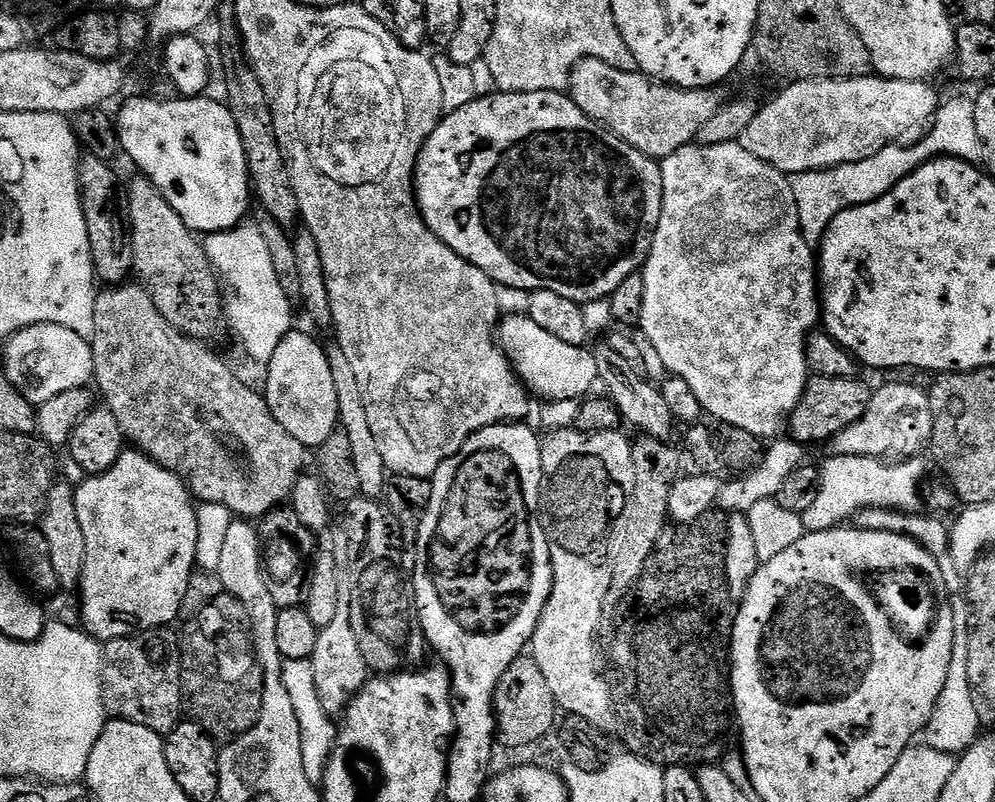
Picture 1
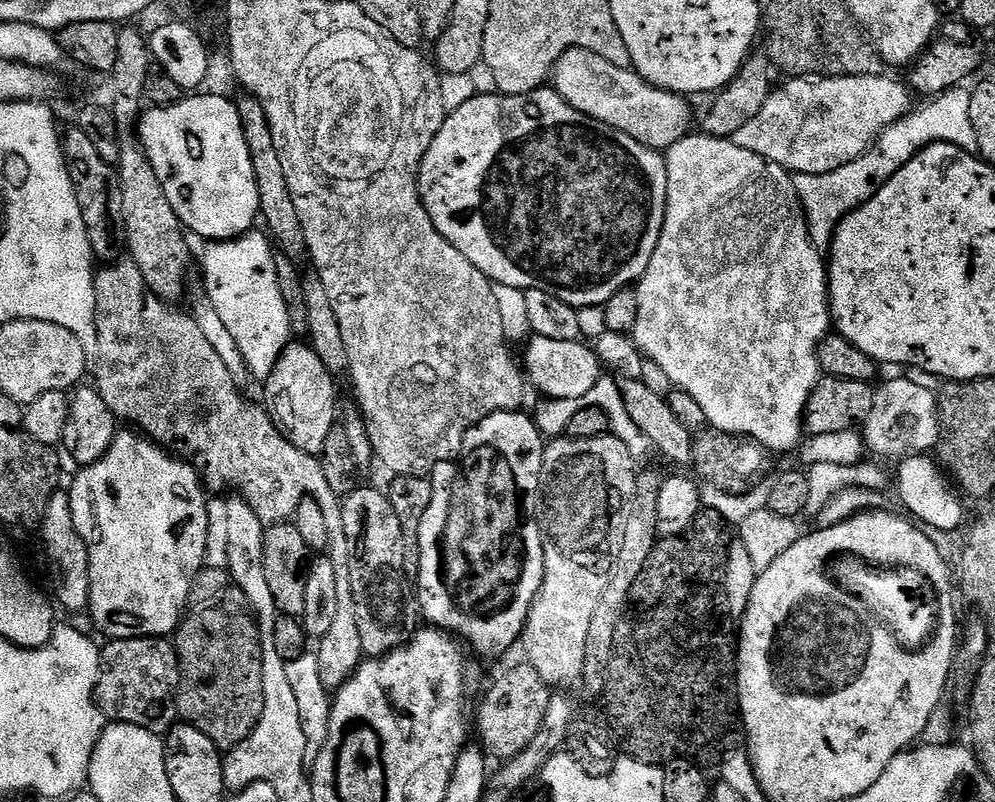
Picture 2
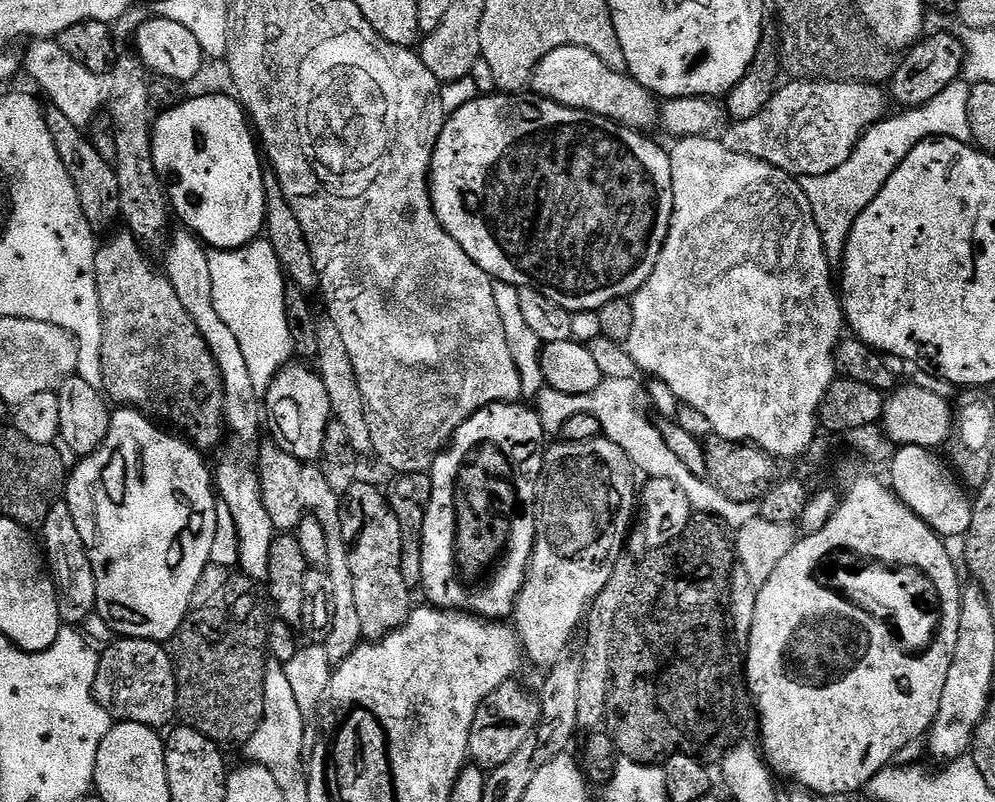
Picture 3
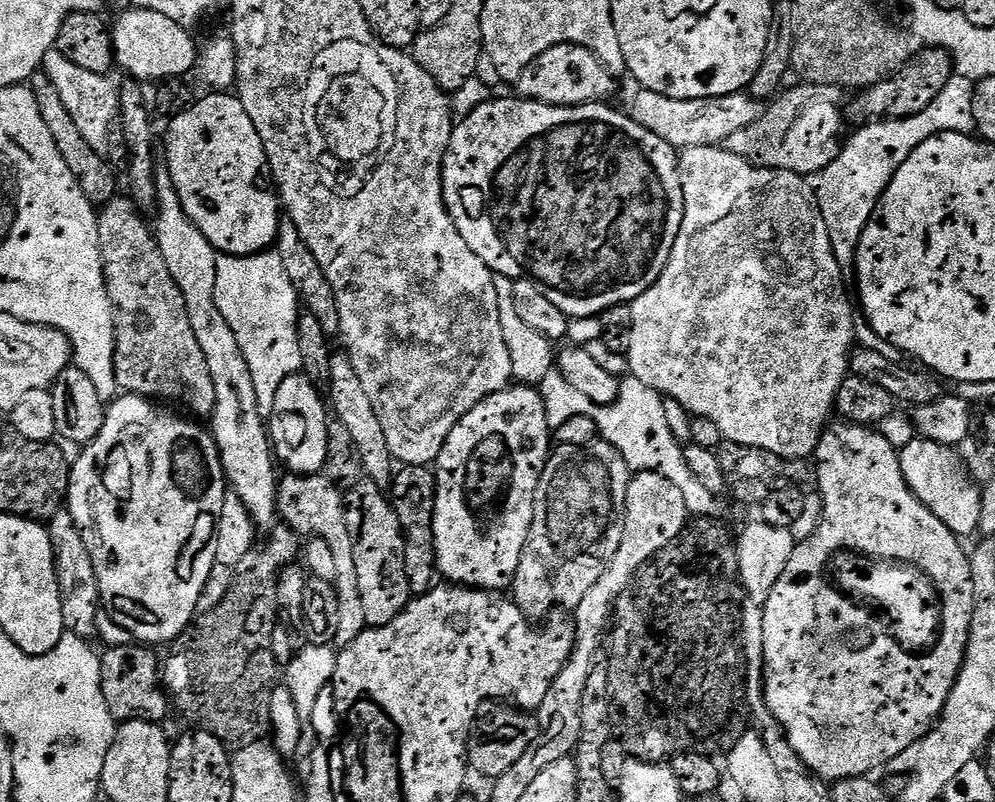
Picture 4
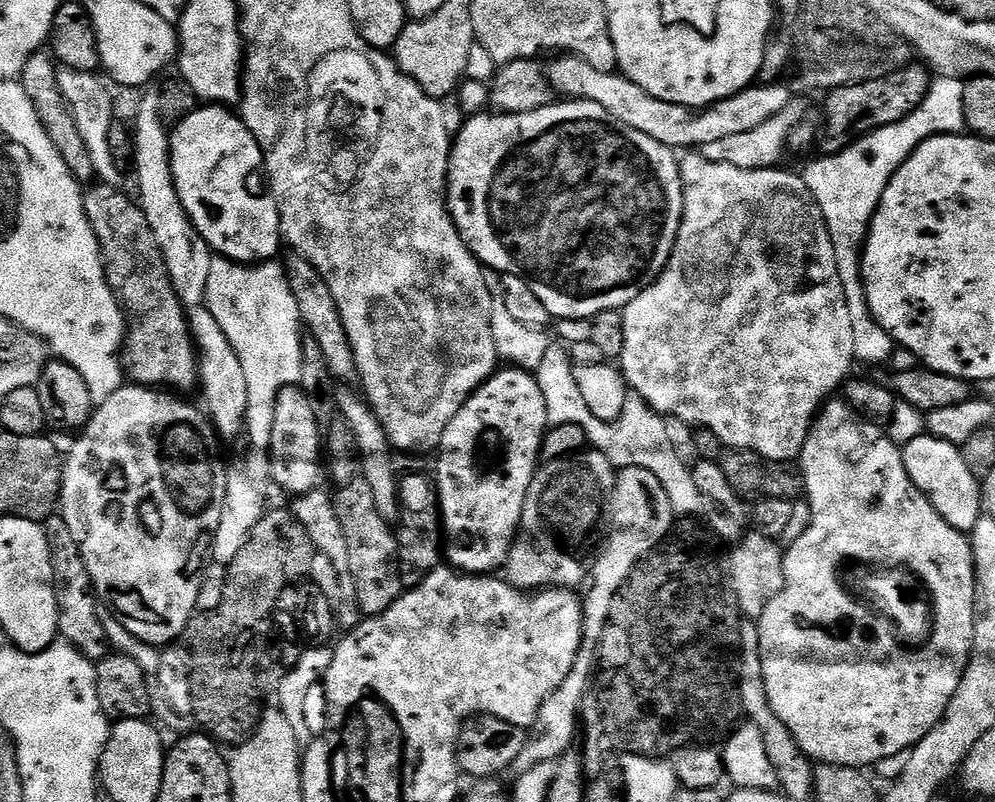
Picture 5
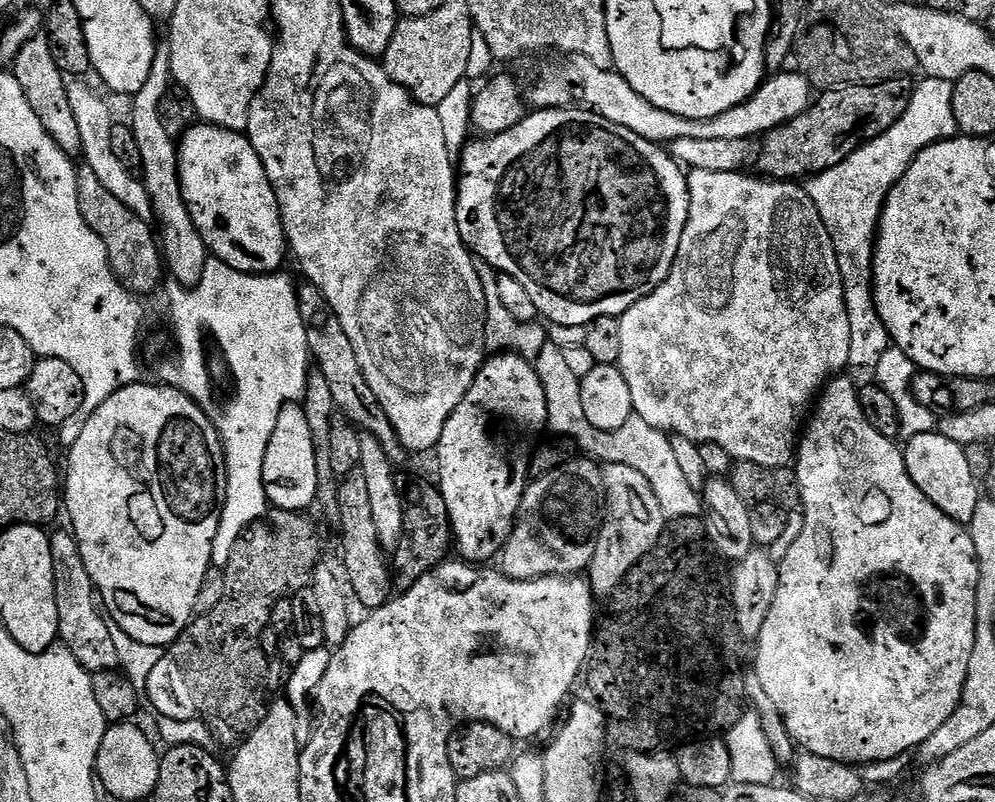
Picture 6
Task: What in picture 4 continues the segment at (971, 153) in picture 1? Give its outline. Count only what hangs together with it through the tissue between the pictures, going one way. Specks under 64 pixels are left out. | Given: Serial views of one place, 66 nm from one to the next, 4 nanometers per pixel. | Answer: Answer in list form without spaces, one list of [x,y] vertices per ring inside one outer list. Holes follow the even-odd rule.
[[[953,74],[926,110],[905,120],[881,120],[857,127],[853,131],[856,133],[845,144],[843,141],[834,162],[830,162],[821,172],[812,173],[810,196],[823,231],[824,228],[828,231],[832,252],[842,271],[853,271],[862,230],[868,225],[876,201],[892,181],[892,175],[900,169],[902,162],[906,162],[909,154],[926,138],[939,132],[967,133],[972,128],[972,86],[973,81]]]

